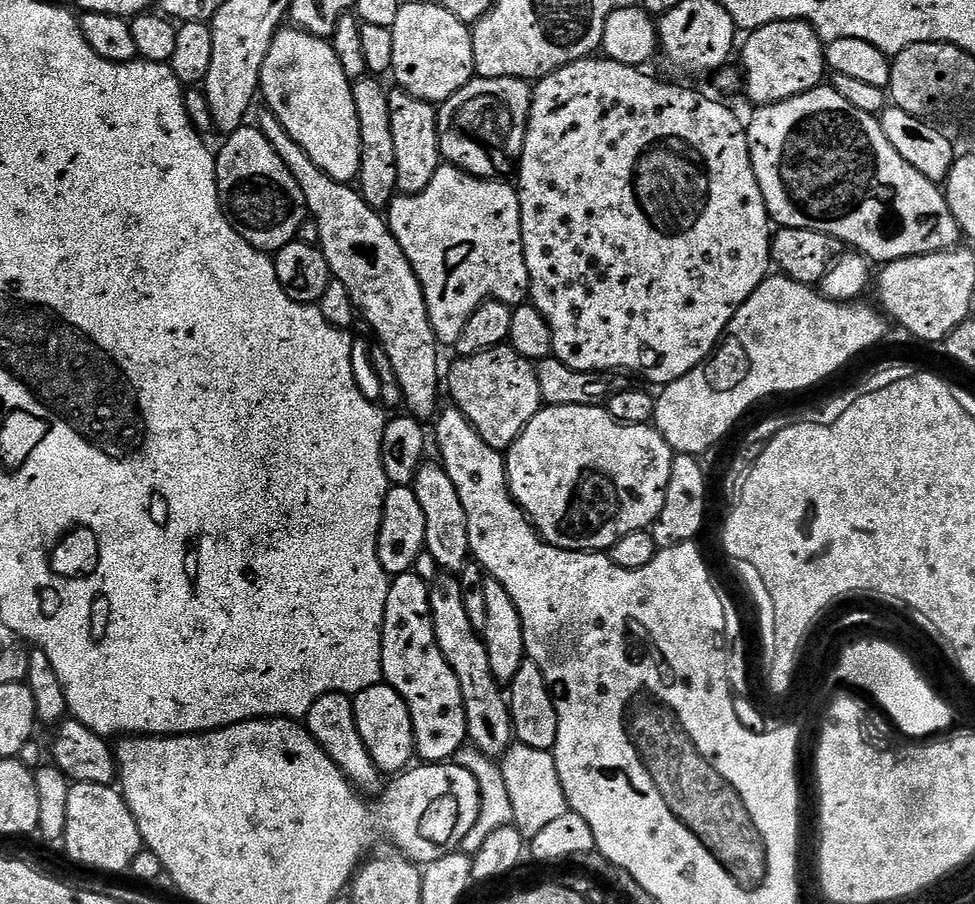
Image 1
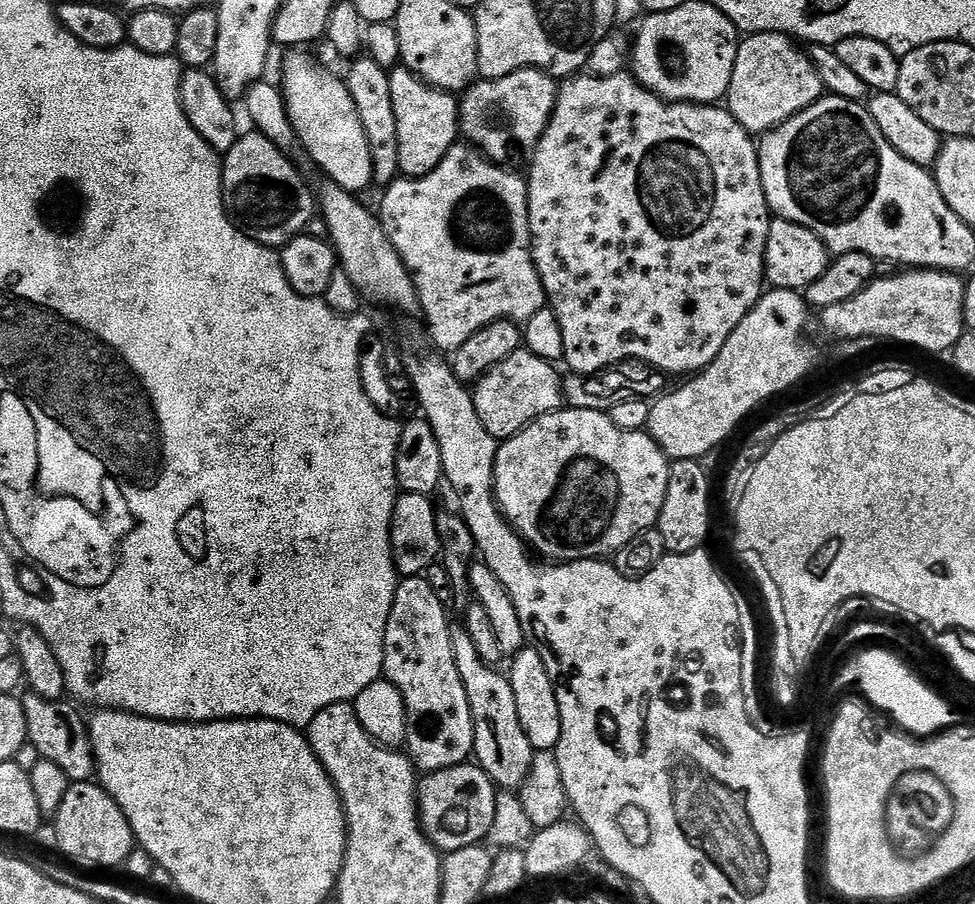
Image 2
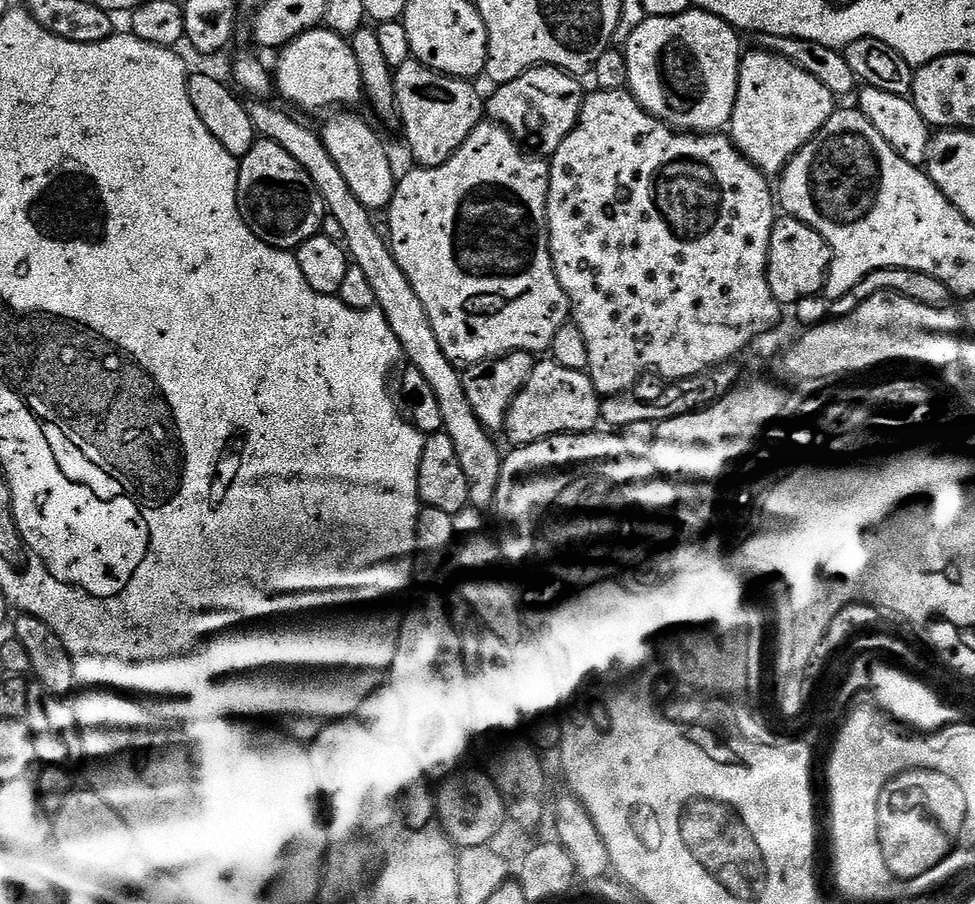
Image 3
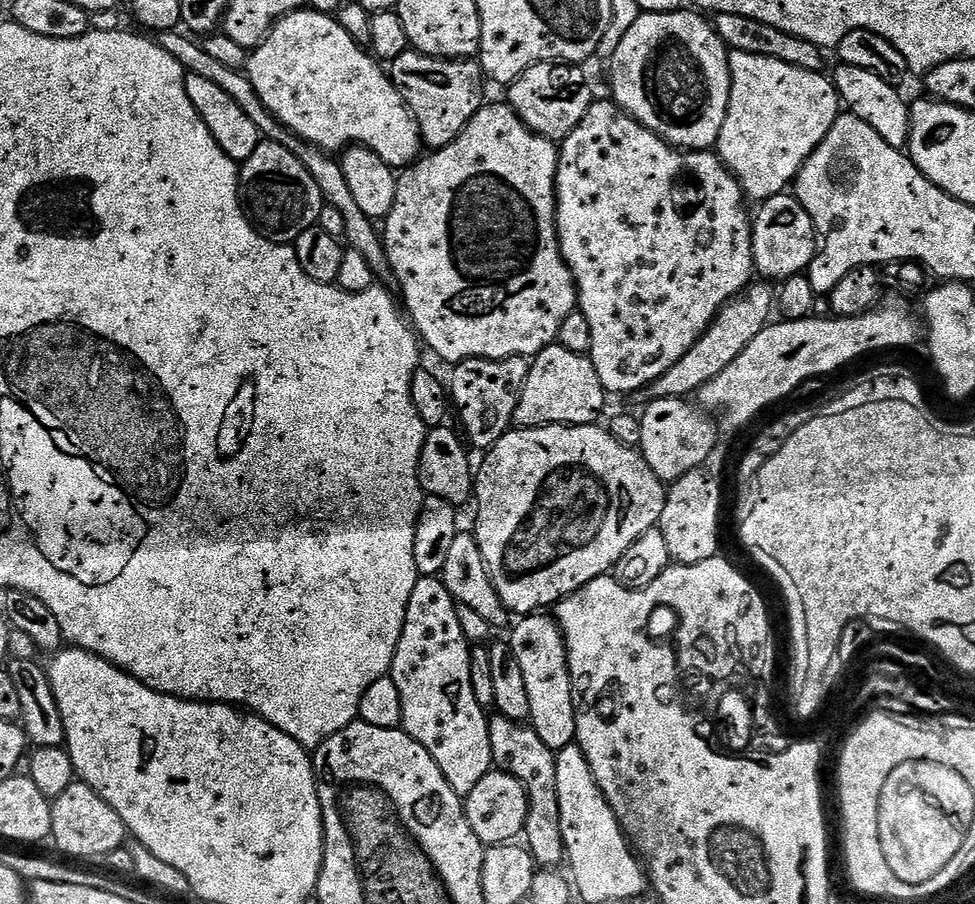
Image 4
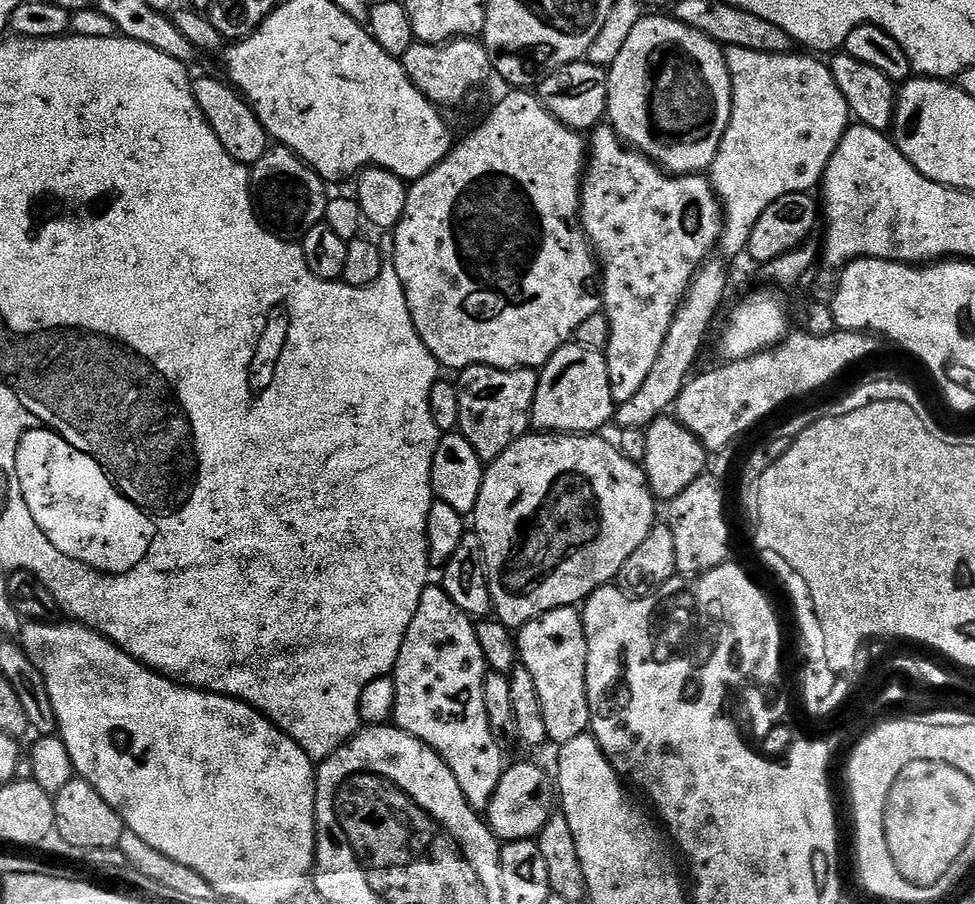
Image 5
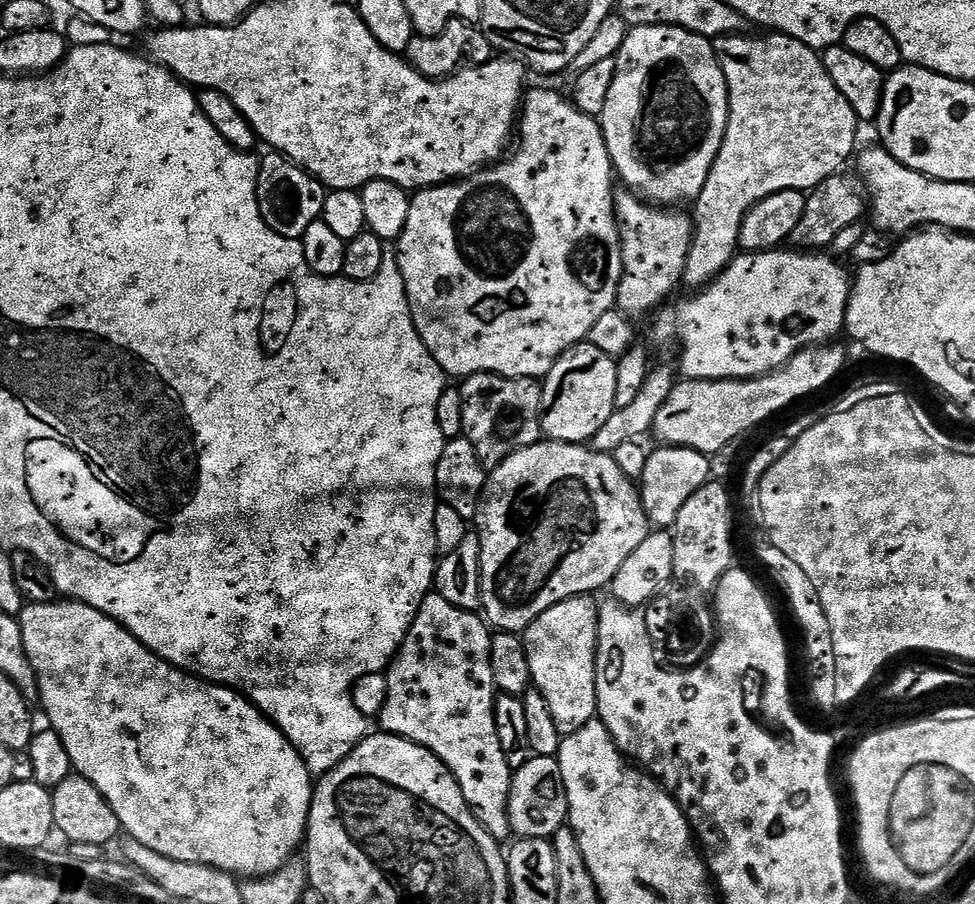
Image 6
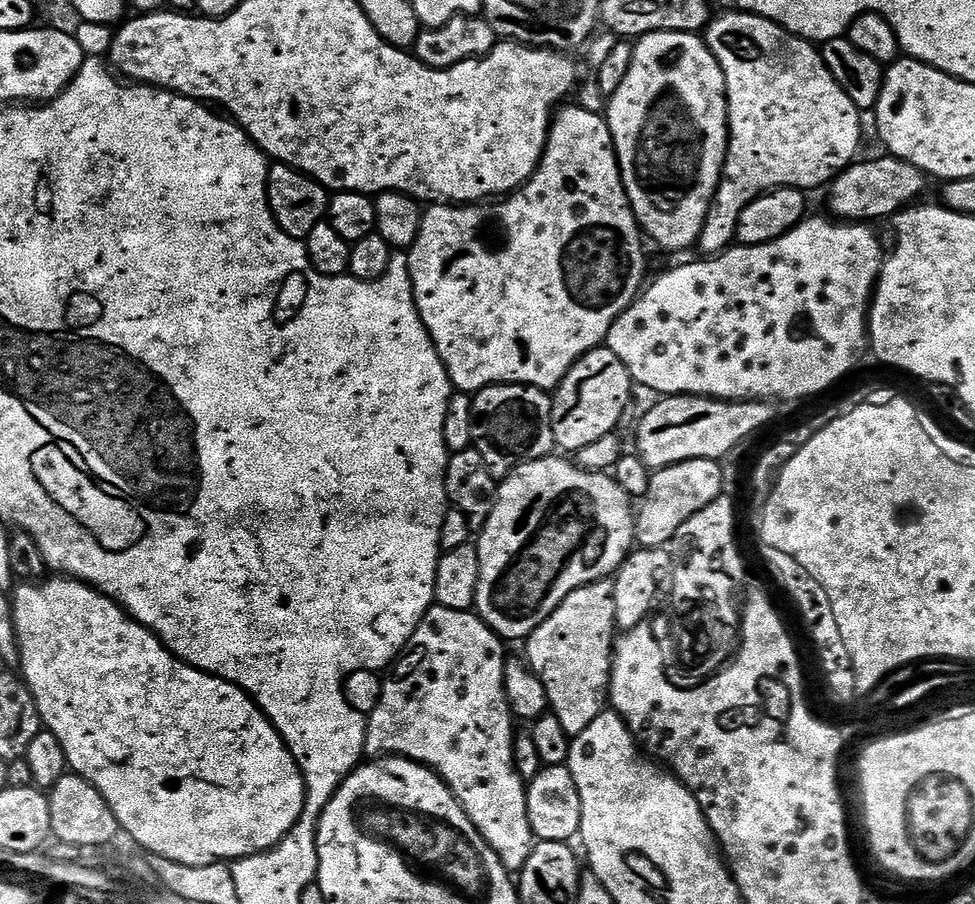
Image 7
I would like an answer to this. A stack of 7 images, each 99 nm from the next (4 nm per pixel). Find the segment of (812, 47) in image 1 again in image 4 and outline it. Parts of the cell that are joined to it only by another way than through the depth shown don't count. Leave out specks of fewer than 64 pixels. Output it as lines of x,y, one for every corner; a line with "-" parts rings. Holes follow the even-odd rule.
729,51
728,69
730,70
730,78
732,79
728,117
726,118
726,122
722,122
722,130
716,139
715,151
718,153
720,161
728,167
729,172
740,181
740,188
744,191
745,197
749,201
756,200
755,202
763,202
787,193
793,187
796,175
802,170
806,158
810,158
810,154
814,154
814,150
822,142
822,138
826,138
830,126
834,126
836,119
842,115
842,101
836,92
835,84
832,83
831,79
824,72
802,70
798,66
790,66
790,62
778,62
778,58
766,58
758,54

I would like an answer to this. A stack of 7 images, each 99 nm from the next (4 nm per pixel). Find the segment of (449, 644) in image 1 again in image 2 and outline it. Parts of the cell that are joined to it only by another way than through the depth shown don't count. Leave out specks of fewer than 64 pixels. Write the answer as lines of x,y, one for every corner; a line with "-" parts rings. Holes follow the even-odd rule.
463,626
453,627
452,645
454,646
454,663
458,665
458,678
462,678
462,686
466,690
466,698
470,702
470,714
474,722
475,763
480,765
492,783
500,790
519,790
524,787
530,774
530,766
534,750
530,746
530,738
526,738
526,730
522,730
522,722
518,722
518,706
514,703
514,690
510,686
507,675
493,665
482,662
474,642
470,642
470,634

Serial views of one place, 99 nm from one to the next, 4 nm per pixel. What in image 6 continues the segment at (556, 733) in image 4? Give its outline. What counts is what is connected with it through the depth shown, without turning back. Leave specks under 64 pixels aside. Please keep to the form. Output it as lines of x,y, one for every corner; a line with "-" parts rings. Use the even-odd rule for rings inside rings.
591,595
575,596
558,602
539,616
522,633
526,658
530,662
530,674
535,691
546,698
554,726
558,726
561,737
573,736
586,722
597,719
596,714
596,647
598,646
598,614
600,609

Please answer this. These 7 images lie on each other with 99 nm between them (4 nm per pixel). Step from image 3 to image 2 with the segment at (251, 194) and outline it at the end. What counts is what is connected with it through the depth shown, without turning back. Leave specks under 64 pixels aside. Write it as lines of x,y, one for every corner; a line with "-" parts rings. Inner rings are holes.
248,130
236,139
231,149
223,153
224,205
228,216
254,242
267,248
283,249
295,236
307,229
318,204
314,192
308,189
293,161
270,138
261,132

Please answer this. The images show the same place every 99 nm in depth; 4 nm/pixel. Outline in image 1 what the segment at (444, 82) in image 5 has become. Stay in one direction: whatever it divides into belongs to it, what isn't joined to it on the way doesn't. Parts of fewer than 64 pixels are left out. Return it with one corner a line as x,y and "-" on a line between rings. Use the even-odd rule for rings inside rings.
399,86
393,89
388,92
388,101
392,111
390,130
394,130
394,155
398,162
396,186
403,195
413,196
430,186
430,178
434,178
442,163
436,117
438,108
435,103
420,100

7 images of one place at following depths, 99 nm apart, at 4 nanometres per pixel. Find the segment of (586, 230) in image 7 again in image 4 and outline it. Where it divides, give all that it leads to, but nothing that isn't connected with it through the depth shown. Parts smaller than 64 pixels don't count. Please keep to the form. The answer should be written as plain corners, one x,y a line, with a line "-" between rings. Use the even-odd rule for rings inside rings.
488,102
478,109
474,118
470,118
462,134
458,134
458,138
454,138
450,146
437,148
426,156
417,159
415,164
399,173
394,206
382,224
382,239
388,255
388,267
391,275
396,275
396,280
400,283
399,295
410,317
411,327
425,345
428,343
442,359
449,360
449,365
452,366
462,363
463,360
511,361
513,358
520,358
516,356
535,358
541,350
557,343
562,322
566,322
566,318
570,318
570,314
578,308
576,279
572,276
568,263
562,258
560,239
556,233
556,171
560,157
557,145
544,136
531,132
520,121
520,115
513,110
511,104

